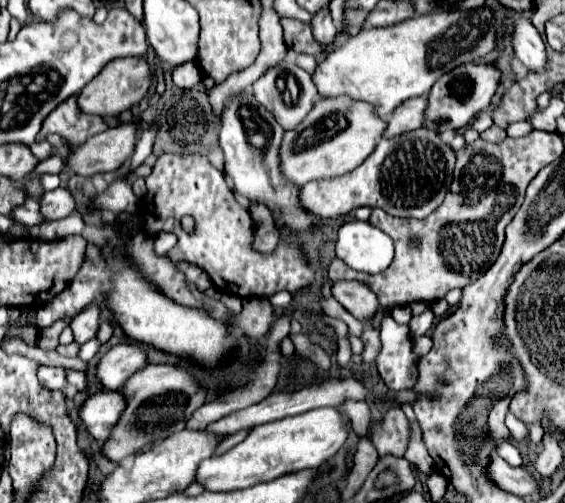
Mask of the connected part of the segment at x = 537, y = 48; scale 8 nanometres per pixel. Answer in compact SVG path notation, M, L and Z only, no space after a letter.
M520 18L514 24L514 52L516 58L530 70L530 72L542 72L548 62L546 46L538 34L538 30L532 26L528 18Z

